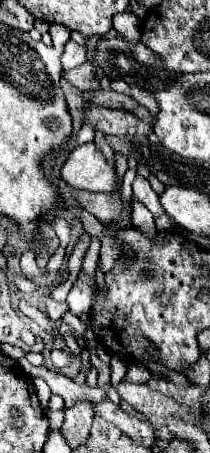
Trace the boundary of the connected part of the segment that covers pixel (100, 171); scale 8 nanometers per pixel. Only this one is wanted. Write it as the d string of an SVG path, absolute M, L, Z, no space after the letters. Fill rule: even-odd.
M93 142L71 152L61 166L61 178L73 188L89 192L111 192L115 188L115 168L105 162Z

